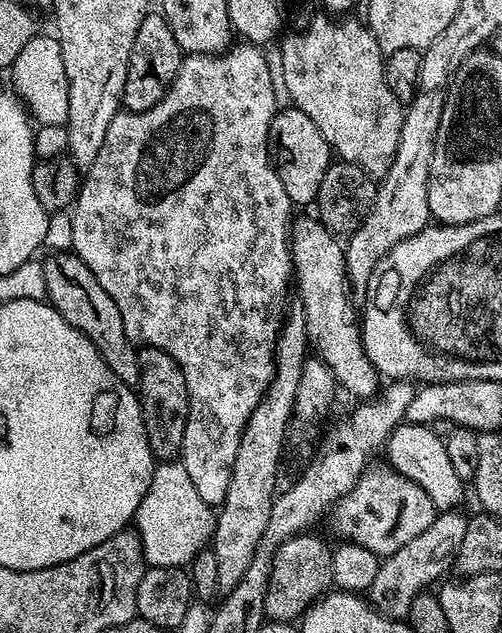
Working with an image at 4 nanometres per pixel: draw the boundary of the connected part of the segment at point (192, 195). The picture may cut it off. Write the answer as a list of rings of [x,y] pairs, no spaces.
[[[236,42],[219,54],[185,55],[162,102],[158,102],[150,110],[117,112],[106,130],[106,139],[102,142],[102,150],[98,150],[98,158],[94,158],[92,165],[83,173],[79,192],[76,193],[70,208],[73,222],[71,251],[75,252],[78,258],[82,258],[86,266],[90,266],[90,274],[98,278],[102,290],[106,290],[110,298],[114,298],[114,306],[118,306],[122,313],[122,326],[126,326],[129,340],[137,346],[157,348],[170,354],[170,358],[178,362],[186,378],[188,421],[186,434],[182,438],[182,463],[190,474],[199,497],[211,506],[220,505],[226,498],[234,458],[238,454],[238,442],[242,442],[242,430],[250,414],[254,414],[254,406],[262,402],[274,378],[276,339],[280,333],[280,325],[284,323],[284,299],[288,296],[288,288],[290,292],[290,277],[294,272],[290,251],[290,225],[294,220],[291,212],[294,211],[294,205],[286,194],[286,186],[282,186],[278,174],[272,169],[268,157],[270,122],[276,117],[278,109],[265,53],[263,47]]]

